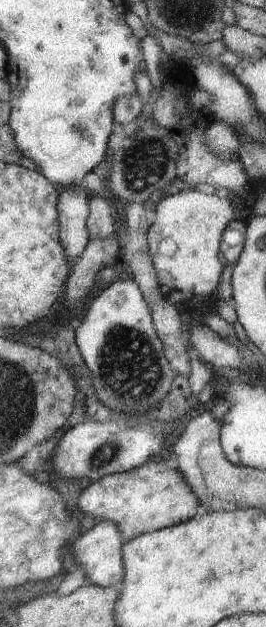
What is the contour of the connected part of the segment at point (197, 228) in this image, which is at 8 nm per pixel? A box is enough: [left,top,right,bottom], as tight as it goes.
[146,190,232,304]

